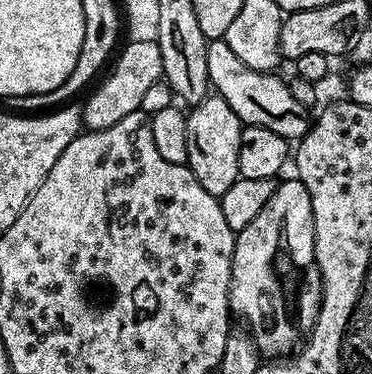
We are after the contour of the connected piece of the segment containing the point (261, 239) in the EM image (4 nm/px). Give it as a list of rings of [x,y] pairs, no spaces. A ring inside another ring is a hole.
[[[281,179],[257,217],[236,233],[232,259],[228,307],[233,317],[241,316],[245,320],[241,321],[251,332],[257,349],[268,358],[287,357],[301,343],[302,337],[312,331],[320,309],[320,268],[316,265],[314,214],[310,206],[310,194],[301,180],[291,179]]]

